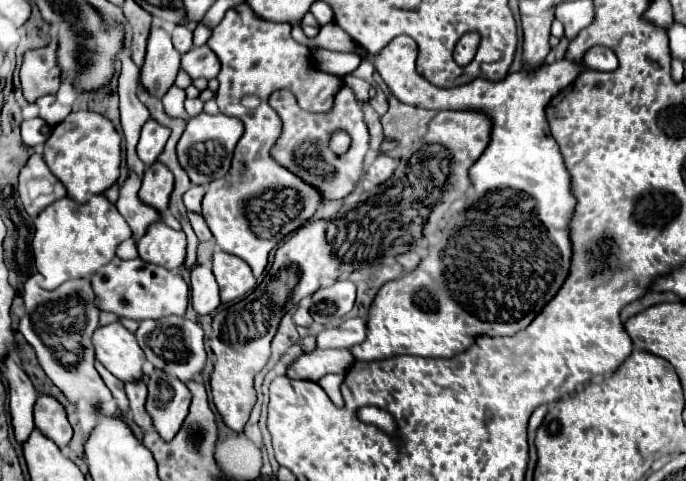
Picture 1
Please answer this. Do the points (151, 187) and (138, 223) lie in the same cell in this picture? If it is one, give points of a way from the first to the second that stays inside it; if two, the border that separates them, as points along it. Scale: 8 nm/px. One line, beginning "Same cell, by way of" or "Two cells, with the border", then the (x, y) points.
Two cells, with the border (141, 176), (141, 187), (138, 191), (140, 201), (149, 205), (152, 209), (157, 209), (162, 217)

